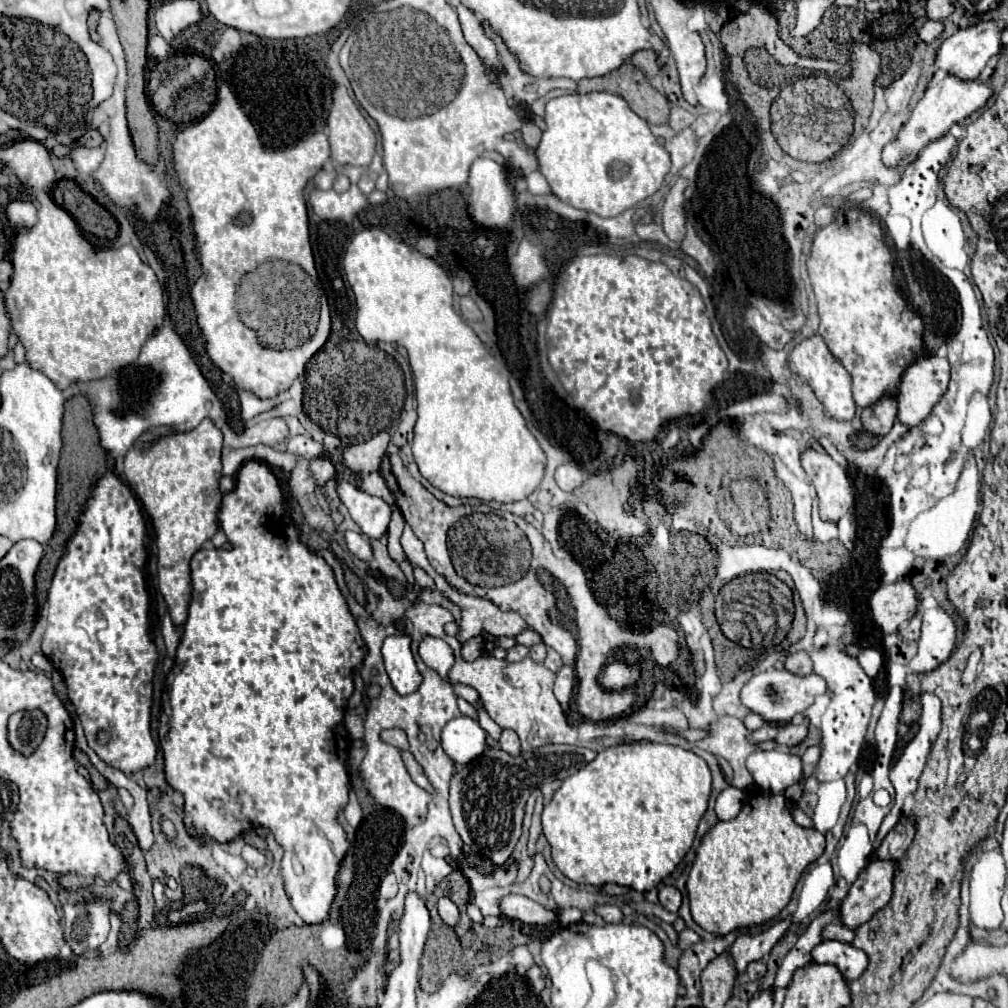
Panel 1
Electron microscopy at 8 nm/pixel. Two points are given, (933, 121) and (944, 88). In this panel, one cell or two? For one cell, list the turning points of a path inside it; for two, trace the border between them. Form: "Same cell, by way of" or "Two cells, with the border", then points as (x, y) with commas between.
Same cell, by way of (942, 105)

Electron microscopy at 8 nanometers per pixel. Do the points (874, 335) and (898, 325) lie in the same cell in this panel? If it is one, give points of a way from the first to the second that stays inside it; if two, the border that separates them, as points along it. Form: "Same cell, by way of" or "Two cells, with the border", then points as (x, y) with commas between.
Same cell, by way of (885, 348)

